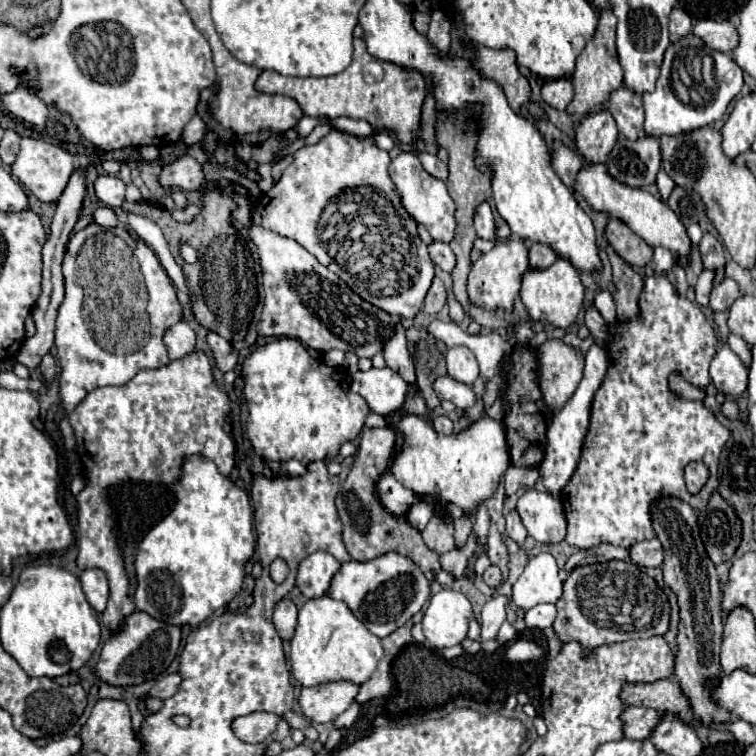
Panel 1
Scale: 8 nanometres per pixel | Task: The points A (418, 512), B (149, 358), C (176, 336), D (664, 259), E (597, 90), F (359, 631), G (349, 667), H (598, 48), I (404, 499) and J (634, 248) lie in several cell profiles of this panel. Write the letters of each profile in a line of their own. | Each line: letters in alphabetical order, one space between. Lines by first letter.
A
B
C
D
E H
F G
I
J

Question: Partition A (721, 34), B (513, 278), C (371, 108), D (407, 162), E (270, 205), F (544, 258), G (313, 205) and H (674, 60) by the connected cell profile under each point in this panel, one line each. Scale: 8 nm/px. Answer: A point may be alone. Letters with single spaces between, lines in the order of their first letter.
A
B
C
D
E G
F
H

